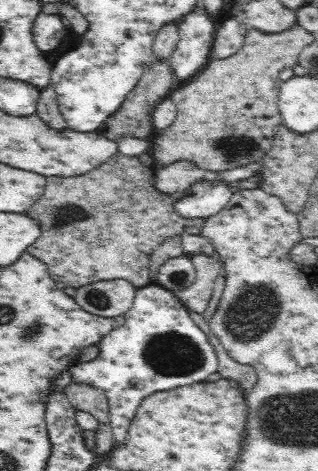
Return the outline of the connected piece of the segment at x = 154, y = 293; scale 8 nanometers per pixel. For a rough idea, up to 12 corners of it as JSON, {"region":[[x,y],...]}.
{"region":[[138,289],[120,333],[76,362],[115,440],[141,401],[206,382],[218,356],[188,308]]}

